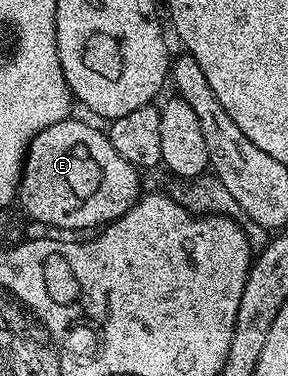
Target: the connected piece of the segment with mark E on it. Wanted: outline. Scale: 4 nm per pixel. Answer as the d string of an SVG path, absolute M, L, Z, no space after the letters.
M76 120L54 123L54 127L46 127L29 143L26 171L20 175L18 205L30 220L40 225L95 230L117 221L140 200L142 173L114 151L103 128L95 129Z

